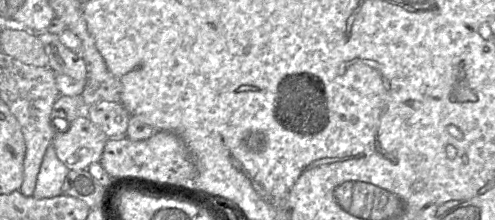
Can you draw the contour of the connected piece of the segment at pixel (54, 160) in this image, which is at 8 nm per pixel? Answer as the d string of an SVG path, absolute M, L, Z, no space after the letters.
M50 144L41 164L33 197L43 199L61 195L69 171L70 169L57 157L54 146Z

